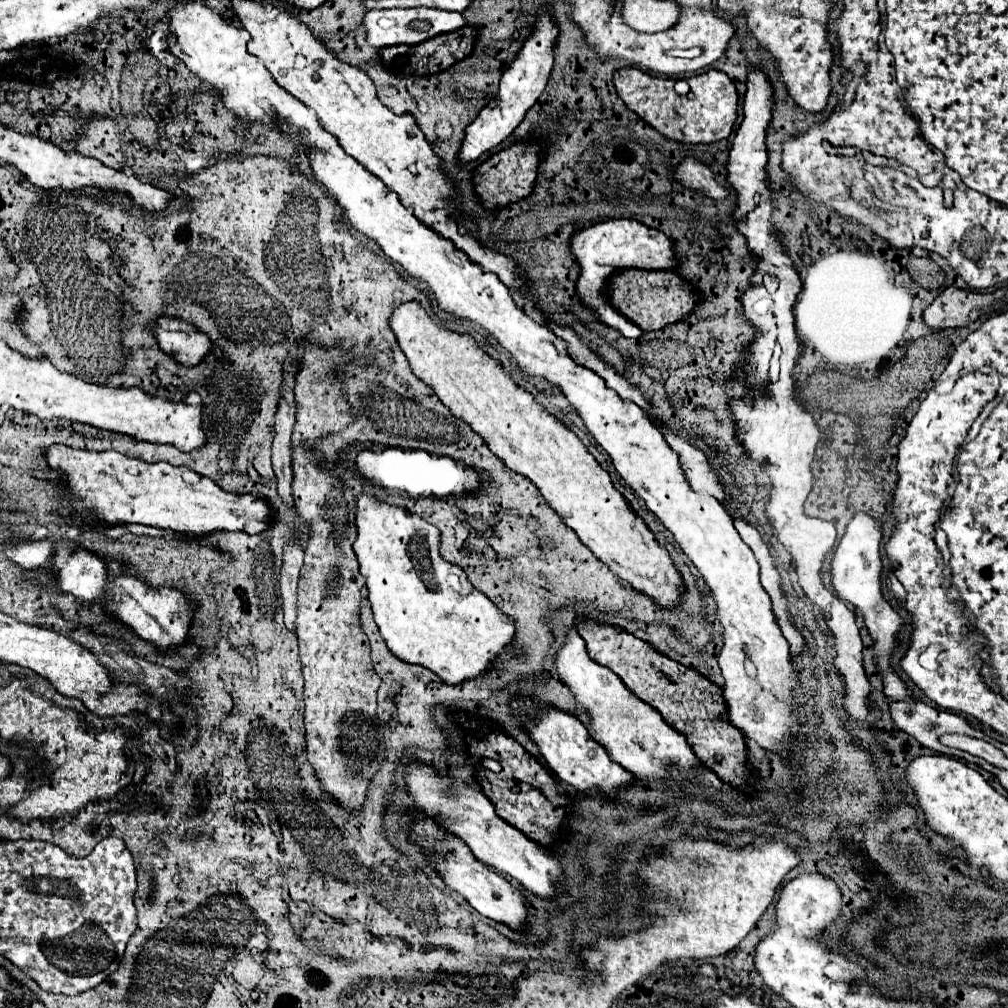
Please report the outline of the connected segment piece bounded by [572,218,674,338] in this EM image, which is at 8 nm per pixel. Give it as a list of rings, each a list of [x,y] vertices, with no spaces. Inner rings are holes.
[[[620,218],[598,222],[590,228],[584,228],[572,238],[572,254],[576,256],[582,274],[576,284],[576,292],[584,304],[588,304],[600,320],[612,328],[616,328],[626,338],[638,338],[642,330],[634,326],[624,314],[610,306],[610,298],[606,294],[606,282],[610,282],[610,274],[618,274],[618,270],[638,268],[638,270],[674,270],[674,242],[666,238],[660,230],[648,228],[636,220]]]

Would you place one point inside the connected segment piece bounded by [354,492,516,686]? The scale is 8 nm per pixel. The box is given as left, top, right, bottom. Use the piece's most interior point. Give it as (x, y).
(429, 614)

